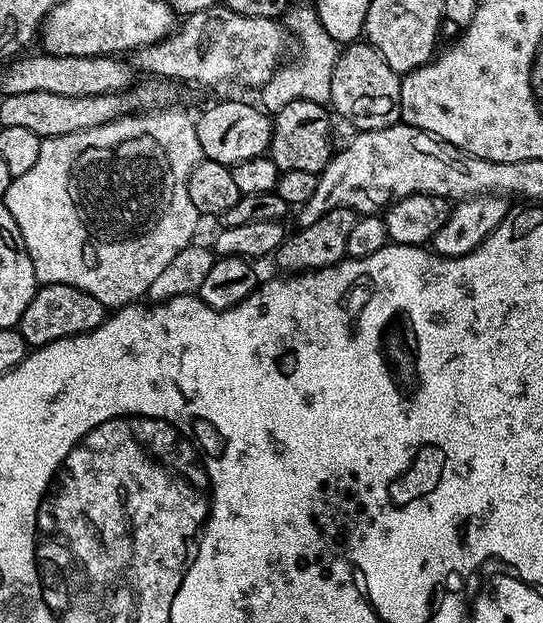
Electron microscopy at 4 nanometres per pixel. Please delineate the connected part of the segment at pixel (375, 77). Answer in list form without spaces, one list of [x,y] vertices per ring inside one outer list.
[[[358,40],[338,53],[329,102],[334,111],[337,109],[354,126],[354,131],[396,126],[401,122],[401,79],[402,75],[393,71],[374,46]]]

